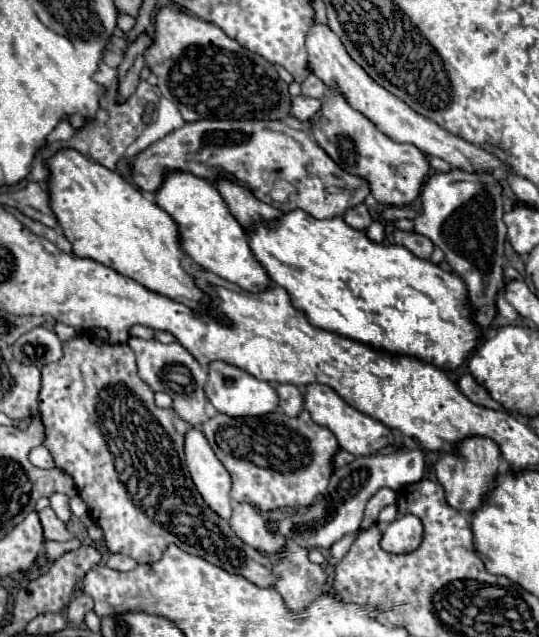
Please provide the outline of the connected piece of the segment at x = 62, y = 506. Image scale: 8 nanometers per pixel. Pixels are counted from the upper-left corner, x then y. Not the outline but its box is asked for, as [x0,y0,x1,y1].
[50,493,72,523]

